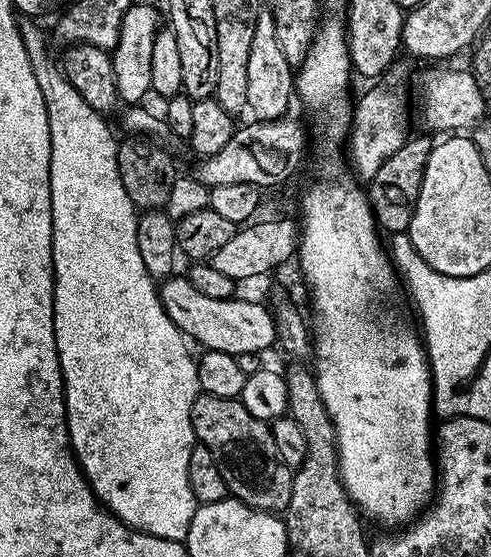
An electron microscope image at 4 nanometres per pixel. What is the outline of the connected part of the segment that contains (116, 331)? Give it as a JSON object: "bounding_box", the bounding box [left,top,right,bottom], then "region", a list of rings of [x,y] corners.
{"bounding_box":[18,17,198,540],"region":[[[30,17],[18,19],[20,37],[24,41],[24,49],[28,53],[28,61],[32,61],[32,73],[36,73],[36,85],[40,85],[40,93],[44,97],[44,109],[48,113],[48,129],[50,130],[50,196],[52,197],[52,253],[54,254],[54,336],[56,337],[56,353],[58,364],[62,370],[62,393],[66,397],[66,428],[70,434],[70,449],[83,475],[90,482],[90,489],[106,510],[134,528],[156,537],[165,539],[185,540],[190,522],[194,516],[195,501],[192,489],[188,485],[188,457],[196,442],[190,414],[192,405],[198,400],[198,365],[195,356],[190,356],[188,340],[182,330],[172,322],[168,313],[162,308],[162,298],[158,296],[155,280],[144,269],[144,261],[140,257],[140,245],[136,245],[136,229],[138,215],[133,201],[125,192],[117,171],[117,151],[119,140],[114,139],[104,115],[92,109],[87,101],[76,91],[72,82],[62,70],[59,60],[50,56],[46,48],[48,35],[37,27]]]}

